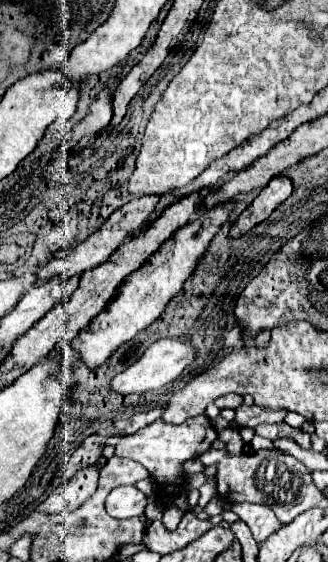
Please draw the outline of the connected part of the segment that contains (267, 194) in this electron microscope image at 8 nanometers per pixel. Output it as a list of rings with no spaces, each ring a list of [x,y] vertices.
[[[277,176],[271,178],[269,184],[259,192],[259,196],[243,210],[243,214],[237,218],[231,236],[239,236],[247,230],[251,230],[253,226],[257,226],[259,222],[263,222],[283,200],[287,200],[293,192],[293,184],[287,176]]]

